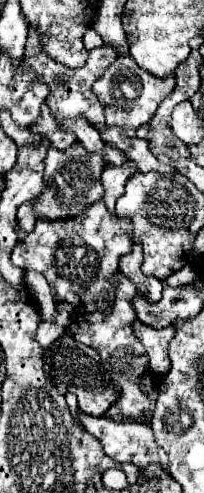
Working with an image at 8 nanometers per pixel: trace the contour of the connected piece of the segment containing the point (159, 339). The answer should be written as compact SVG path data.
M134 321L132 329L134 329L134 335L144 345L144 349L150 357L150 369L156 375L166 375L170 371L168 343L174 337L174 327L170 325L170 327L164 327L164 329L152 329L150 325Z

